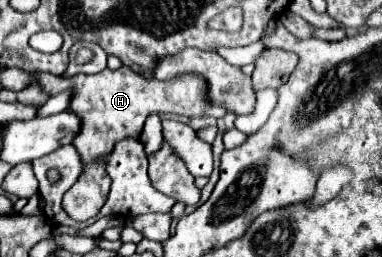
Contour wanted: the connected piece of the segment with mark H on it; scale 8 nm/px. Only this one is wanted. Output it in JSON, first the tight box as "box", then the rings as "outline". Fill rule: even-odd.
{"box":[41,66,227,222],"outline":[[[121,66],[119,70],[103,70],[97,74],[75,74],[71,78],[65,76],[53,76],[53,74],[41,74],[41,88],[49,92],[49,96],[57,96],[59,92],[73,90],[73,96],[69,100],[71,112],[77,112],[81,116],[81,132],[73,138],[73,144],[77,146],[77,152],[83,162],[83,172],[63,196],[63,210],[77,222],[93,218],[99,208],[103,206],[111,180],[105,172],[103,158],[113,152],[115,144],[131,134],[139,134],[143,130],[143,124],[147,116],[157,114],[181,114],[187,118],[193,116],[213,116],[221,118],[227,114],[225,108],[209,106],[207,104],[207,84],[203,78],[185,74],[169,82],[161,80],[145,80],[137,72],[133,72],[129,66]]]}

